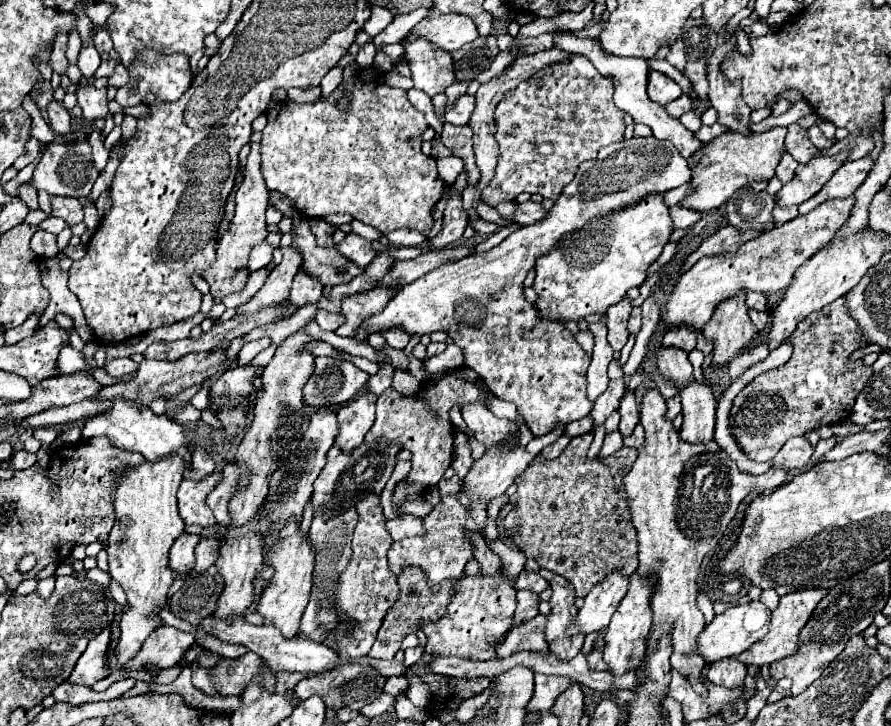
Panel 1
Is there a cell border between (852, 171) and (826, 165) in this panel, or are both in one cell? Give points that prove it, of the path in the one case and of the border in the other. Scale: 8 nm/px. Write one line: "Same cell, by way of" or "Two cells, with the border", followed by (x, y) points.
Two cells, with the border (798, 205), (818, 194), (831, 179), (831, 176), (847, 161)

